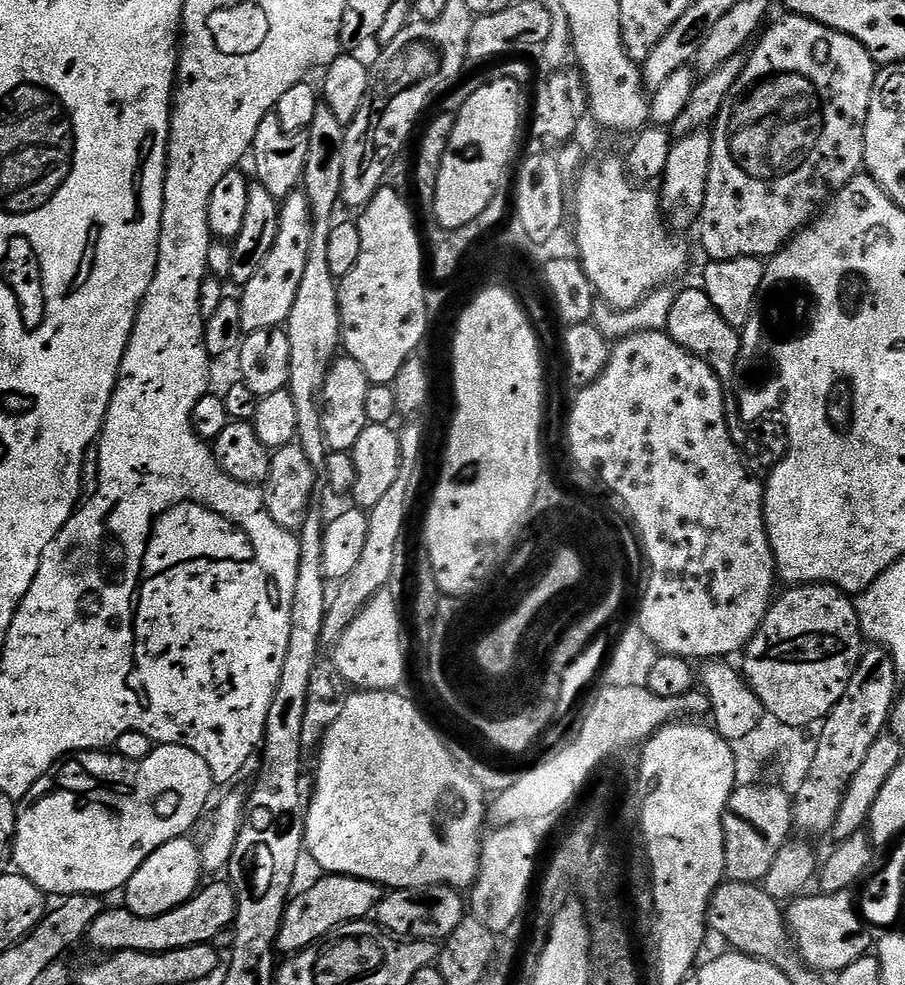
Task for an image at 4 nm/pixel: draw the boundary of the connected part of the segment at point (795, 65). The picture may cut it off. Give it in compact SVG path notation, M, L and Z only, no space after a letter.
M788 14L785 17L785 20L780 20L777 24L769 23L763 29L759 39L755 41L754 47L751 49L752 57L749 55L745 59L742 74L736 85L728 91L726 102L719 114L716 115L714 127L711 129L710 178L706 182L706 198L698 217L700 244L704 247L709 261L733 260L743 256L757 258L775 256L801 228L807 228L828 201L845 188L864 168L864 127L866 126L866 114L870 110L870 98L874 90L878 65L854 38L850 38L838 30L830 30L818 22L807 20L801 16Z

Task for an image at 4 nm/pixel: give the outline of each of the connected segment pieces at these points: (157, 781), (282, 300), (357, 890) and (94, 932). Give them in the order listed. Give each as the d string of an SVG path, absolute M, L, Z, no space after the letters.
M161 744L153 747L151 754L141 760L127 760L117 756L108 750L93 750L91 752L77 752L55 764L53 768L24 795L24 799L19 801L16 809L16 830L15 837L11 842L10 860L16 863L15 871L21 876L25 876L34 886L38 886L41 892L49 897L67 898L77 894L87 894L90 896L103 897L104 892L119 893L125 884L130 882L132 875L162 846L171 840L179 840L189 835L188 831L200 820L200 815L204 812L204 807L208 804L208 799L212 796L214 781L210 774L210 766L206 766L206 758L201 758L194 754L194 750L186 750L186 746L177 744Z
M302 190L291 192L281 203L278 234L274 237L274 246L270 246L270 254L266 254L262 266L258 266L254 278L243 284L241 292L244 293L239 293L244 333L287 325L290 310L294 310L294 298L298 298L298 286L302 286L302 270L306 270L311 237L312 211L308 196Z
M324 874L321 877L321 880L314 881L305 892L297 891L284 907L282 926L276 939L277 949L281 953L295 954L312 944L319 944L329 932L341 928L351 920L371 917L380 904L381 885L353 876Z
M205 883L185 904L161 916L135 916L129 908L109 907L88 928L87 943L92 943L100 954L173 952L186 946L211 944L215 936L229 931L236 919L236 891L232 889L231 883L223 883Z

